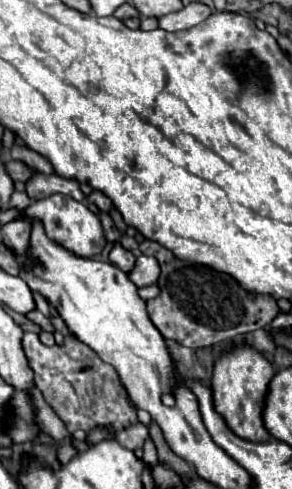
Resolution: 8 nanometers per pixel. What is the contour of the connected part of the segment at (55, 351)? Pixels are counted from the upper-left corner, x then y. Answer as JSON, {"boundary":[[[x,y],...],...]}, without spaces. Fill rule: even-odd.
{"boundary":[[[24,333],[22,349],[28,357],[30,369],[34,371],[34,385],[42,391],[46,403],[64,421],[70,433],[74,433],[76,429],[90,431],[102,423],[110,423],[120,431],[138,421],[116,369],[104,363],[88,345],[80,343],[74,337],[68,337],[64,339],[62,347],[46,347],[40,343],[36,333]]]}

